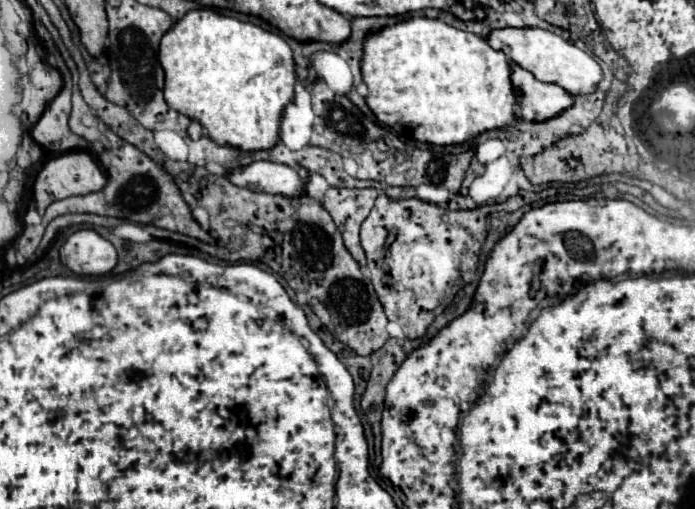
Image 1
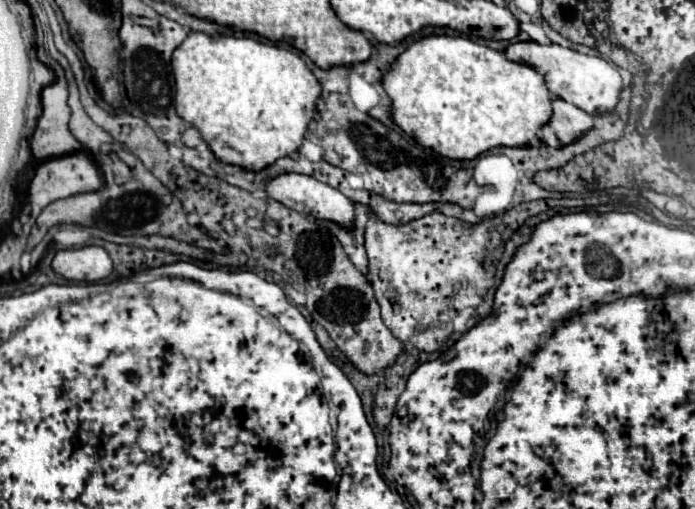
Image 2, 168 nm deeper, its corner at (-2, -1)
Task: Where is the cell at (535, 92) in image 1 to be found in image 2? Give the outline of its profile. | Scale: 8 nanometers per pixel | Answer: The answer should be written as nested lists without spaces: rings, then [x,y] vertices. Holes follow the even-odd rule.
[[[555,99],[553,101],[553,117],[551,121],[541,129],[541,139],[549,147],[565,147],[577,141],[577,137],[583,137],[593,129],[595,119],[587,115],[585,111],[577,109],[575,105],[569,105],[567,101]]]

